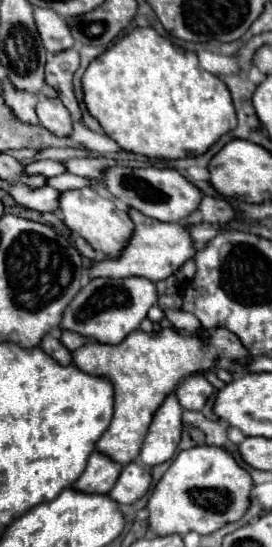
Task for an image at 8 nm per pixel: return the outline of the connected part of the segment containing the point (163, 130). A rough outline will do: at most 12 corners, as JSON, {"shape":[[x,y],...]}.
{"shape":[[152,27],[82,75],[124,151],[202,155],[236,125],[228,87]]}

